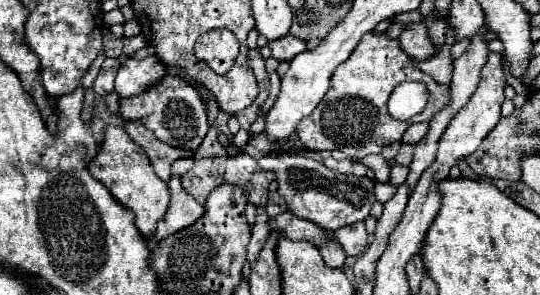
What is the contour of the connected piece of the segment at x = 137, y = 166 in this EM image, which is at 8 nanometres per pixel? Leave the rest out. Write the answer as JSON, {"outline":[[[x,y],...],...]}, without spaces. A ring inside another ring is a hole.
{"outline":[[[122,127],[106,129],[106,141],[90,163],[88,171],[112,193],[120,205],[128,207],[136,215],[136,227],[144,237],[152,237],[152,233],[156,233],[156,223],[164,217],[170,205],[170,189],[168,183],[154,173],[144,149],[134,143]]]}

